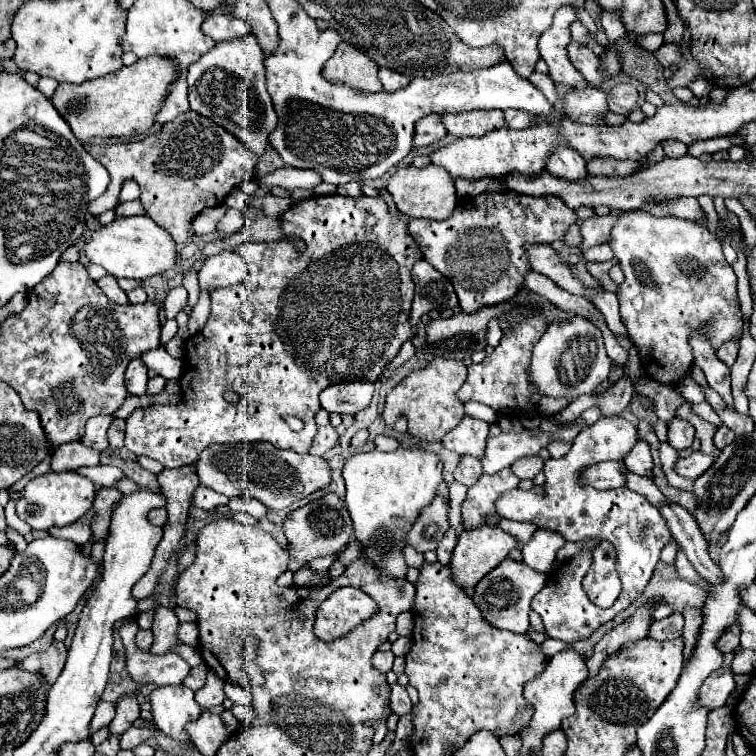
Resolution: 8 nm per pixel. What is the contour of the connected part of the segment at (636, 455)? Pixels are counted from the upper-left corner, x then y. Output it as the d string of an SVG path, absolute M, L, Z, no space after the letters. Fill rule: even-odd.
M639 440L629 456L625 458L627 470L639 476L653 476L653 458L651 458L651 448L645 440Z

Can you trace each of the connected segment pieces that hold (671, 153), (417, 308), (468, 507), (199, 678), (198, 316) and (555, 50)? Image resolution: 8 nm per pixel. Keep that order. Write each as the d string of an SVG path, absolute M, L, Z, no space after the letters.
M663 142L661 146L663 146L667 158L681 158L687 154L687 146L681 142Z
M419 260L413 266L413 282L415 282L415 298L409 314L413 326L421 322L423 314L429 314L433 310L437 312L451 310L459 304L449 278L445 278L441 272L429 266L429 262L425 260Z
M501 470L493 476L483 474L467 492L461 514L463 514L463 524L465 528L477 528L485 524L487 514L495 514L495 500L499 494L507 492L509 488L517 488L519 478L509 470Z
M197 666L197 668L191 668L189 676L183 680L183 684L187 688L191 688L193 692L197 692L203 684L205 684L205 676L207 676L207 666Z
M201 290L197 304L192 308L191 318L189 318L189 334L197 334L199 328L206 324L211 310L210 300L211 290Z
M561 6L553 18L551 28L539 38L539 52L549 66L549 76L553 78L553 82L583 90L587 88L585 78L581 78L581 74L575 70L575 66L569 62L567 56L567 46L571 42L569 28L573 22L579 22L575 8Z

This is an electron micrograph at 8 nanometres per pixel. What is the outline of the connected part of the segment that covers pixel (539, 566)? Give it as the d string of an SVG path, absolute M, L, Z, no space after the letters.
M537 530L533 538L521 548L523 560L533 570L541 570L549 574L555 562L555 554L563 544L565 544L565 538L561 534L551 530Z

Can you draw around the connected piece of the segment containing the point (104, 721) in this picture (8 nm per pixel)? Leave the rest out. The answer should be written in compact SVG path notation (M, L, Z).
M101 700L99 706L97 706L97 710L95 710L95 716L91 720L91 734L97 732L99 728L107 726L113 720L113 714L115 714L115 704Z

